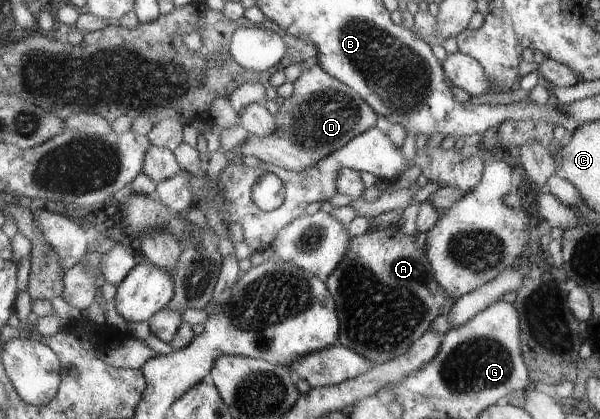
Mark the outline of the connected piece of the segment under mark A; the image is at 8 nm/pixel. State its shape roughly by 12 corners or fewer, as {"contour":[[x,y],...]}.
{"contour":[[416,234],[352,237],[328,280],[373,367],[450,314]]}

